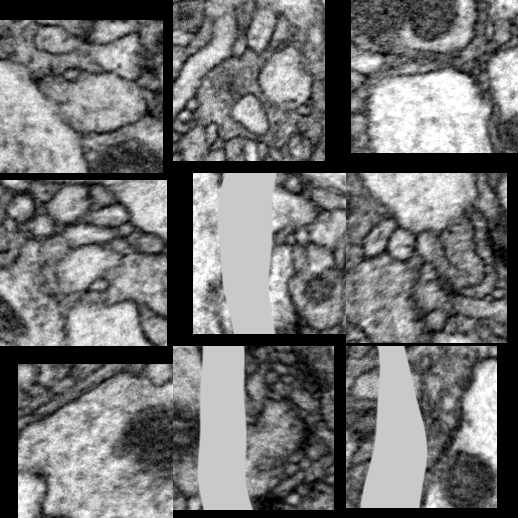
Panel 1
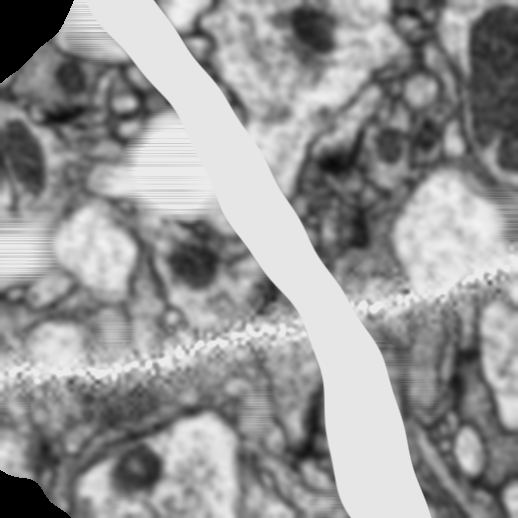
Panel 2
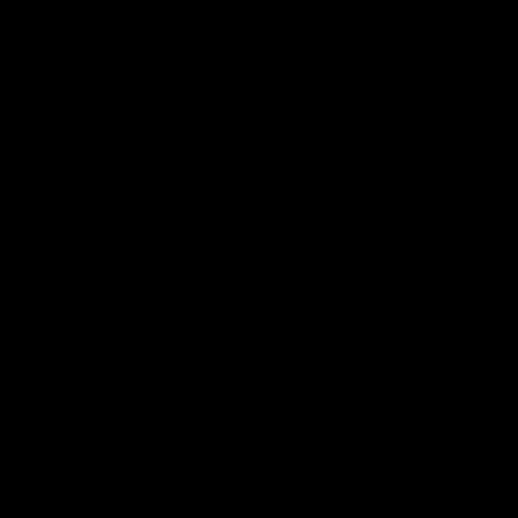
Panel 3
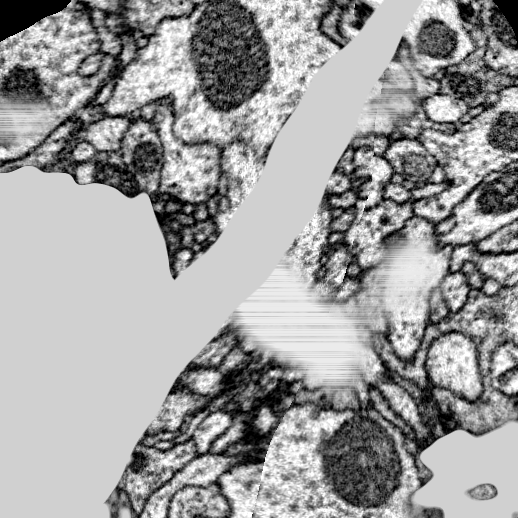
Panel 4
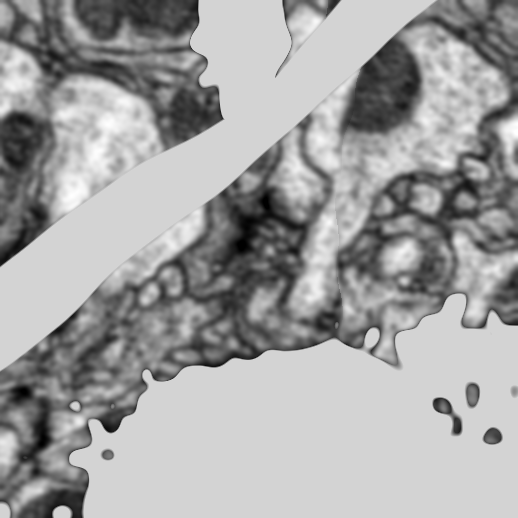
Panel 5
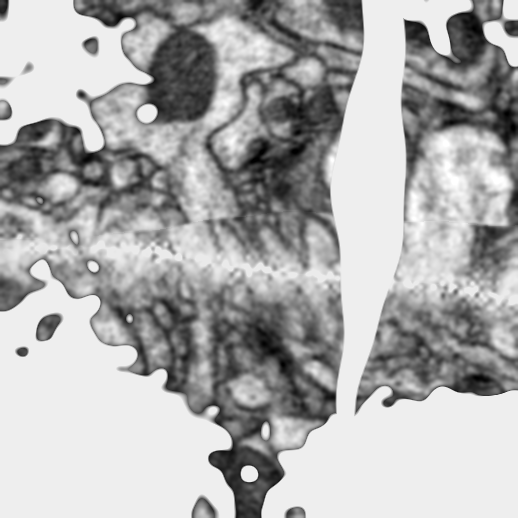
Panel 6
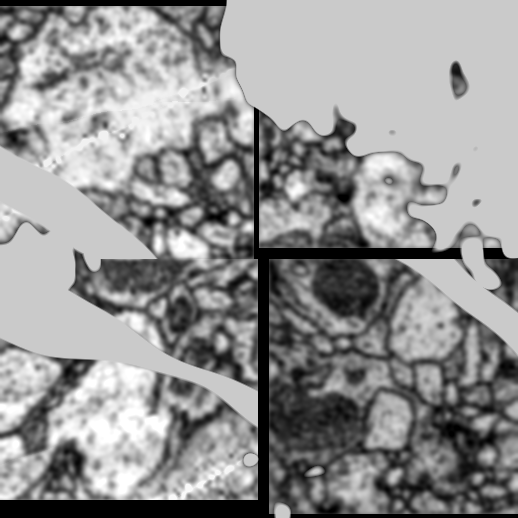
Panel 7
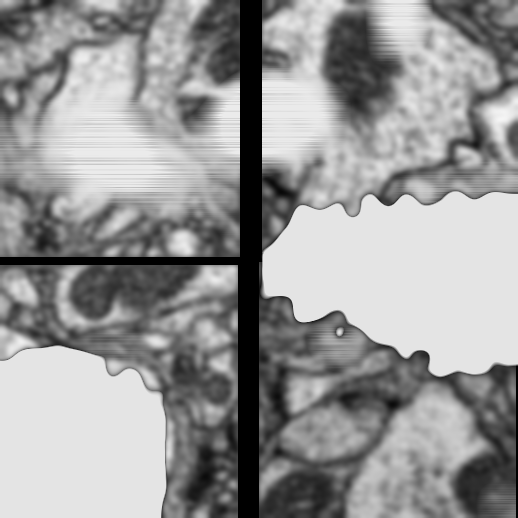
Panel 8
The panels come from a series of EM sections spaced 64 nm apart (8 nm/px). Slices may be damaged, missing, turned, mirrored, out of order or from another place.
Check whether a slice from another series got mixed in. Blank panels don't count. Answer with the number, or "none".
none

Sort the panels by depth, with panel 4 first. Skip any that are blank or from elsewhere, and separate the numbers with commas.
4, 6, 5, 8, 1, 2, 7

